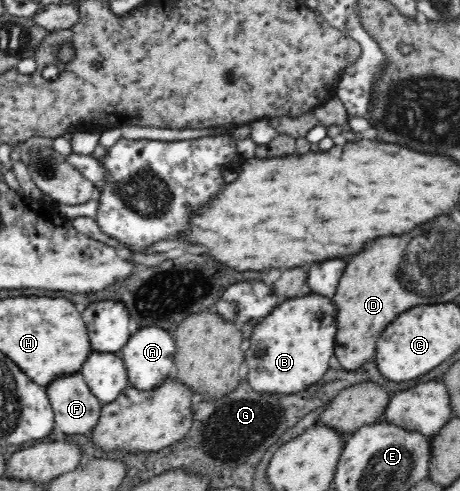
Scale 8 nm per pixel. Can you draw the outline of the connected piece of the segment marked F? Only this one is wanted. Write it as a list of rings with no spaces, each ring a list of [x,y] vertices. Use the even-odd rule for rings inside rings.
[[[80,372],[63,374],[47,384],[54,423],[65,434],[87,434],[99,420],[103,404],[91,392]]]

